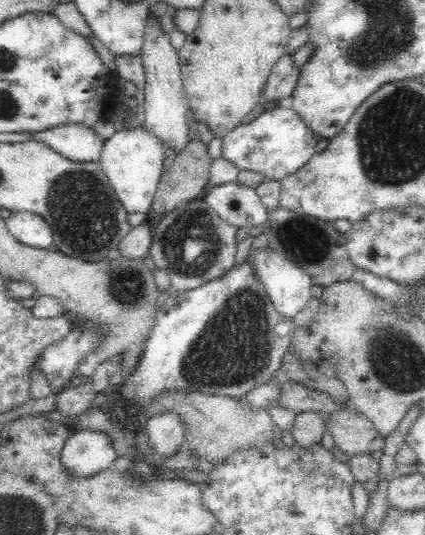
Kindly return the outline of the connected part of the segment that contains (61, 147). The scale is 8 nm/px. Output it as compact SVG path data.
M67 124L31 134L31 140L44 142L61 156L73 162L98 162L105 140L84 124Z

